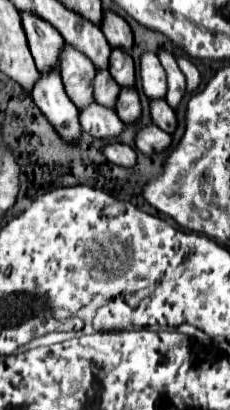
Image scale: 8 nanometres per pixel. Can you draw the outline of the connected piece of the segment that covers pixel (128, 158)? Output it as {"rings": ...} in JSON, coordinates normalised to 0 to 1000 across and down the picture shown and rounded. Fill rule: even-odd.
{"rings":[[[487,346],[452,361],[452,380],[496,395],[504,405],[530,405],[530,410],[574,410],[591,400],[591,371],[548,356],[548,351],[522,351],[522,346]]]}

